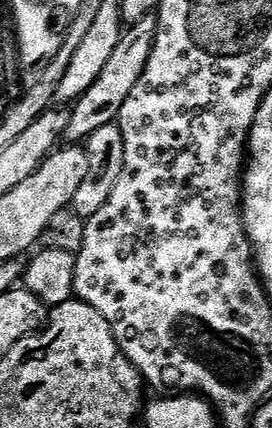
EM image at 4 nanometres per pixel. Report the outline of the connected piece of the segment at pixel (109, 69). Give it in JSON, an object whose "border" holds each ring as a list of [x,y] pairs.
{"border":[[[149,16],[131,23],[121,33],[118,40],[118,48],[110,56],[110,60],[102,68],[102,76],[86,88],[77,102],[71,103],[68,115],[68,127],[64,133],[64,138],[72,144],[87,143],[98,128],[106,128],[106,124],[116,122],[122,112],[122,104],[126,104],[126,99],[130,97],[130,92],[134,92],[134,84],[142,80],[142,72],[146,72],[146,60],[150,60],[150,52],[154,52],[154,40],[156,39],[156,18]]]}

